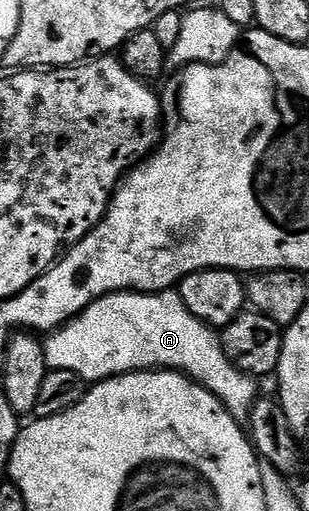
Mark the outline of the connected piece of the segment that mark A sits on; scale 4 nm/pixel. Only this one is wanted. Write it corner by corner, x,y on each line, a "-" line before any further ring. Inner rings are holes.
124,291
111,293
108,297
99,297
78,317
54,330
46,338
43,350
48,370
68,369
81,375
88,383
105,381
109,377
118,377
121,373
158,368
174,369
176,373
183,373
201,387
208,389
240,423
246,422
251,408
260,396
259,389
255,386
258,385
256,378
245,375
240,369
233,367
233,363
229,363
220,334
210,325
201,323
201,319
197,319
197,315
193,315
193,311
185,307
185,303
175,291
165,293

